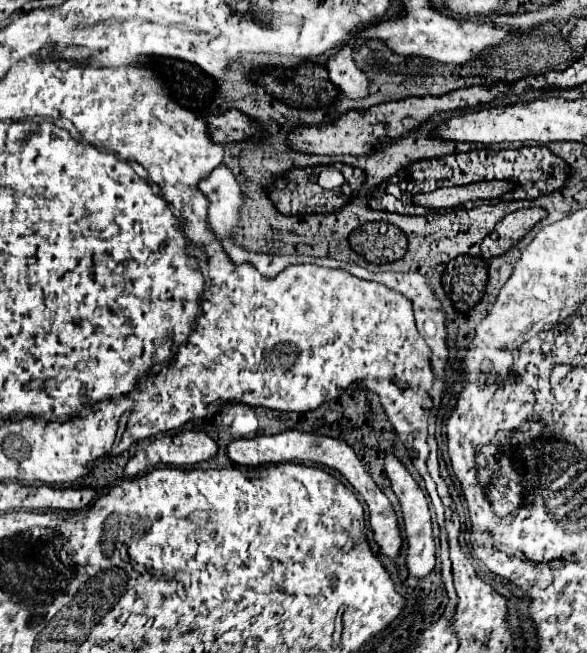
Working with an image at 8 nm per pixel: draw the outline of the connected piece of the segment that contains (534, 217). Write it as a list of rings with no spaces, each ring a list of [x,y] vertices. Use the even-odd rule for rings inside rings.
[[[525,208],[507,214],[493,232],[481,242],[481,258],[493,258],[505,254],[511,246],[515,246],[537,222],[547,216],[543,208]]]

